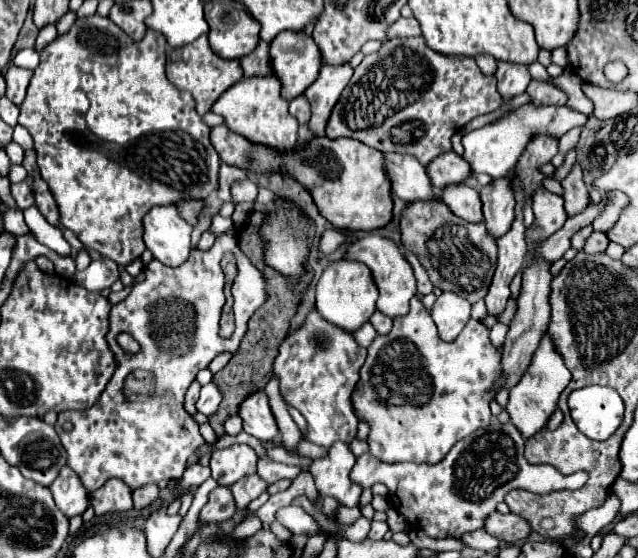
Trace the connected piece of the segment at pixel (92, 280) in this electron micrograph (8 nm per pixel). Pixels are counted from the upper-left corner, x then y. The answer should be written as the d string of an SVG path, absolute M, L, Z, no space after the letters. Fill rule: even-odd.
M109 258L93 260L93 262L91 262L91 268L75 274L77 284L83 284L83 286L89 288L89 290L109 288L117 278L119 278L117 264L115 264L113 260L109 260Z

